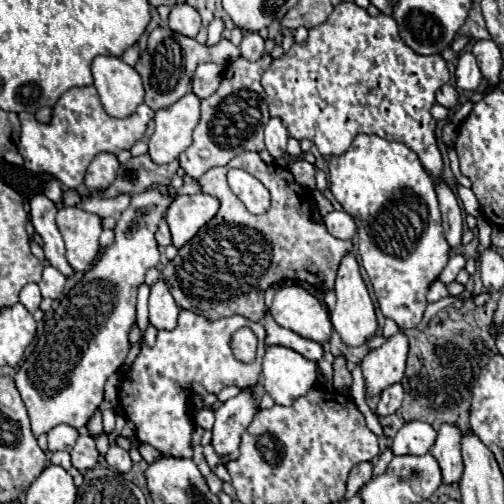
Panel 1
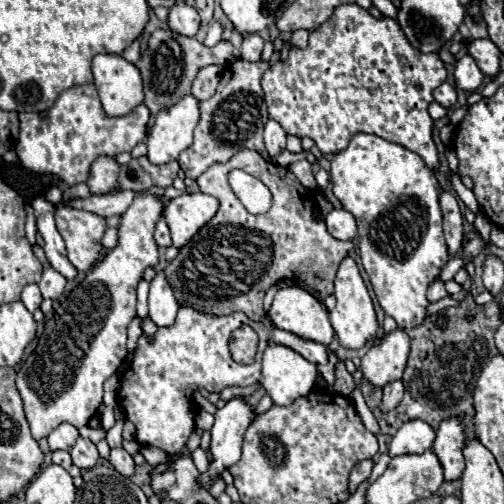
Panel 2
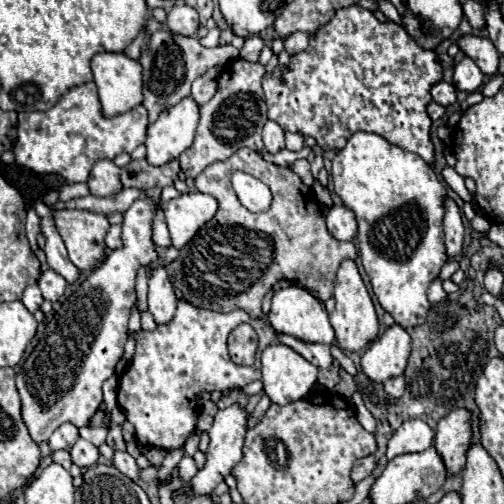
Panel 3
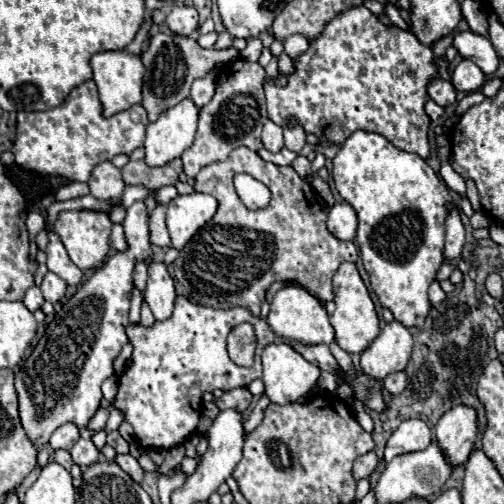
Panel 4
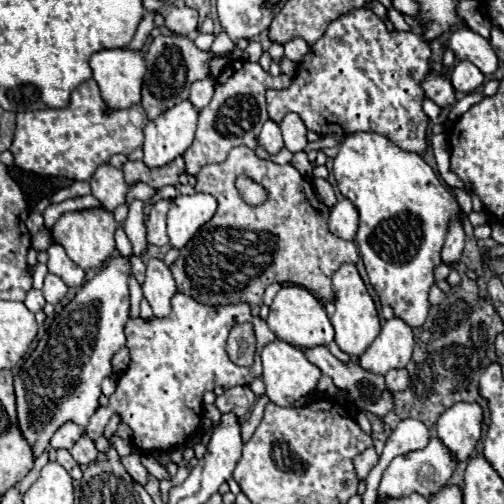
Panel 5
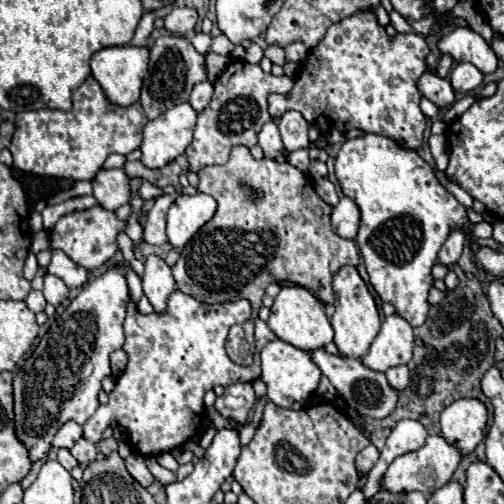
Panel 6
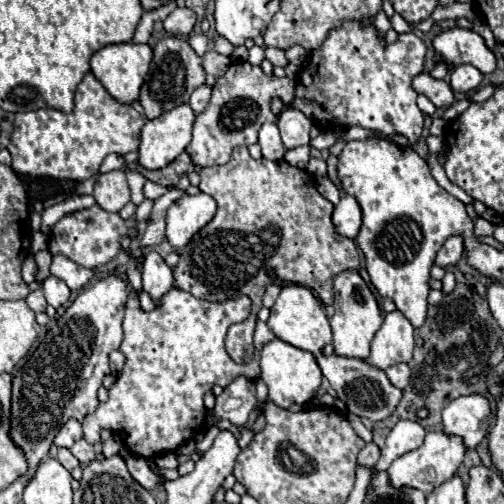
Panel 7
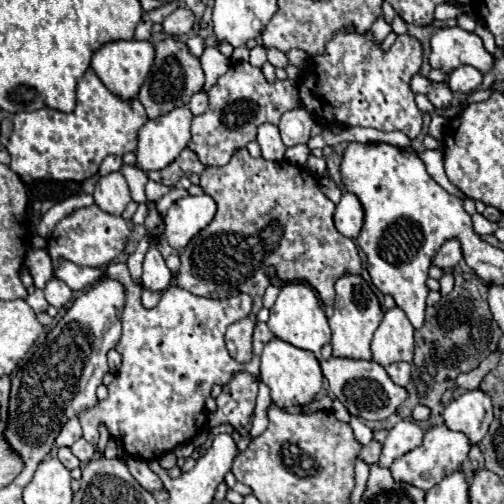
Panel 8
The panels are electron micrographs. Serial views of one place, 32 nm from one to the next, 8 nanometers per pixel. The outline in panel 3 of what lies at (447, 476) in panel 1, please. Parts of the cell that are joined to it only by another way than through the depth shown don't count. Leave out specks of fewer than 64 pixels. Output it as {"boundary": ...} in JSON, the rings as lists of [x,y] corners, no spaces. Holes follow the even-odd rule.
{"boundary":[[[454,408],[436,426],[436,450],[448,464],[448,476],[460,472],[466,464],[466,452],[472,446],[472,412]]]}

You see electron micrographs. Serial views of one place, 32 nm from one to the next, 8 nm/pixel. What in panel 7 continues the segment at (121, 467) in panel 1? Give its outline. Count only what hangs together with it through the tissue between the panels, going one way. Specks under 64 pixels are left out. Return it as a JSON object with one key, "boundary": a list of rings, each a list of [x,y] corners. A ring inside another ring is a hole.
{"boundary":[[[128,456],[126,458],[126,466],[128,466],[128,472],[132,474],[134,480],[138,480],[146,490],[152,490],[160,484],[160,478],[158,474],[154,474],[146,462],[146,458],[142,456]]]}

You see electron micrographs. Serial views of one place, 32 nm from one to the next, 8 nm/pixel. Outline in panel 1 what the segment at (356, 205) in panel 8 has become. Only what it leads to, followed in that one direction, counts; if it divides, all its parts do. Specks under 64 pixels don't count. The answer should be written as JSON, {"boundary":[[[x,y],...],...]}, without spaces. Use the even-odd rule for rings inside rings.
{"boundary":[[[334,210],[328,216],[324,216],[324,224],[328,232],[340,240],[352,240],[352,236],[356,234],[354,218],[344,210]]]}

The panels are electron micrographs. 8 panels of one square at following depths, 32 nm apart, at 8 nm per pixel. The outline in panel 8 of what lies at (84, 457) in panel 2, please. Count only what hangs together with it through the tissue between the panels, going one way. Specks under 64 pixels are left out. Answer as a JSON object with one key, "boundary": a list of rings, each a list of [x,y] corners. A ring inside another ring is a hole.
{"boundary":[[[80,438],[80,440],[76,440],[74,444],[72,444],[72,454],[80,460],[80,462],[88,462],[88,460],[92,460],[94,458],[94,454],[96,454],[96,450],[94,450],[94,446],[92,444],[88,444],[84,438]]]}

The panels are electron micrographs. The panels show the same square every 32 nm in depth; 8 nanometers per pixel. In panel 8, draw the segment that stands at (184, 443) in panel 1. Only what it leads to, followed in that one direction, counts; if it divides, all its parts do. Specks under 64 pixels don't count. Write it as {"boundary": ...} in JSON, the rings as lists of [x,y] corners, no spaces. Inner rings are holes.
{"boundary":[[[62,260],[58,264],[58,268],[54,270],[54,274],[56,274],[56,278],[64,280],[74,292],[80,292],[86,286],[96,284],[104,276],[118,280],[126,290],[126,308],[124,308],[124,316],[122,316],[122,336],[116,344],[116,350],[122,356],[118,376],[114,376],[112,384],[108,384],[108,398],[106,400],[98,400],[96,406],[80,412],[80,424],[84,430],[84,440],[88,440],[90,444],[96,444],[98,436],[100,436],[98,424],[104,422],[110,436],[114,440],[118,440],[120,446],[134,458],[142,458],[142,460],[150,462],[150,460],[156,460],[158,456],[174,450],[178,444],[192,440],[206,424],[206,418],[200,418],[200,416],[204,416],[204,412],[206,412],[204,402],[210,396],[210,388],[214,384],[226,384],[232,378],[232,374],[236,374],[240,370],[258,374],[260,372],[260,352],[262,352],[264,344],[274,338],[270,328],[264,322],[258,322],[254,328],[254,340],[252,340],[254,342],[252,360],[246,364],[240,364],[228,354],[226,344],[224,344],[224,332],[232,322],[238,322],[250,314],[252,298],[248,294],[238,294],[238,296],[228,296],[228,298],[216,300],[216,298],[194,296],[180,286],[168,286],[162,300],[158,302],[158,306],[148,310],[142,306],[142,300],[140,300],[144,286],[130,276],[130,270],[124,262],[114,262],[114,264],[108,264],[102,268],[82,268],[72,262]]]}

